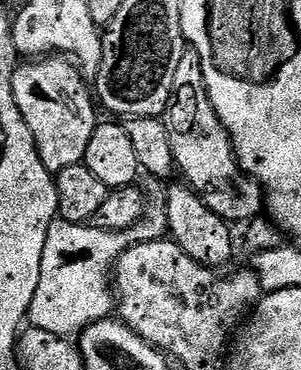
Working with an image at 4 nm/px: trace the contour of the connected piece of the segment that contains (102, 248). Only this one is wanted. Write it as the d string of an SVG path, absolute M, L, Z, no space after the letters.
M163 206L148 207L147 215L138 224L126 228L123 232L110 232L108 228L96 228L90 223L70 224L56 218L49 226L49 234L45 234L37 294L33 294L29 313L30 327L71 338L90 324L108 319L109 277L119 255L132 244L162 240L167 235L167 210Z

